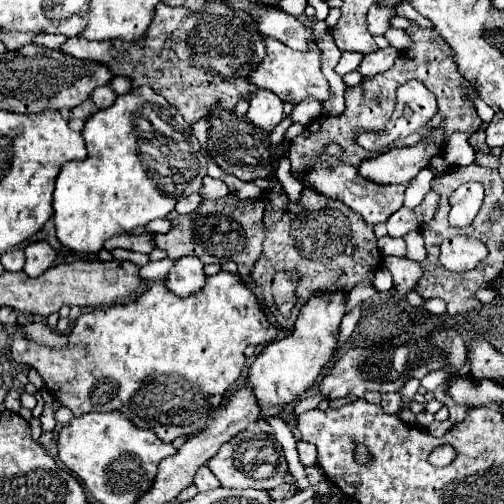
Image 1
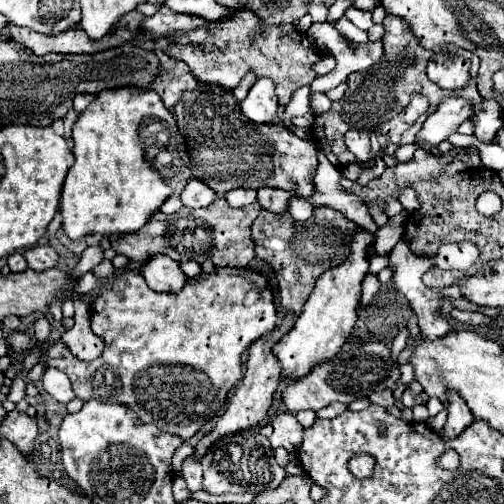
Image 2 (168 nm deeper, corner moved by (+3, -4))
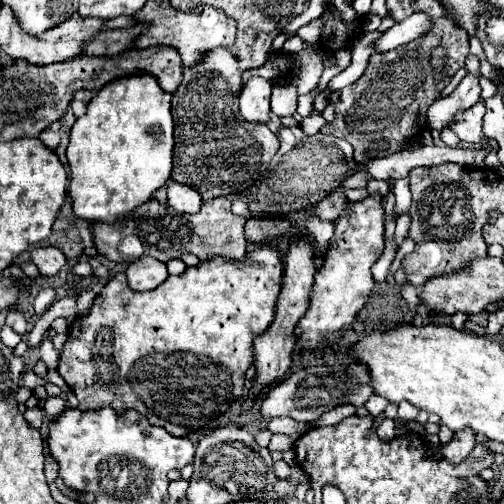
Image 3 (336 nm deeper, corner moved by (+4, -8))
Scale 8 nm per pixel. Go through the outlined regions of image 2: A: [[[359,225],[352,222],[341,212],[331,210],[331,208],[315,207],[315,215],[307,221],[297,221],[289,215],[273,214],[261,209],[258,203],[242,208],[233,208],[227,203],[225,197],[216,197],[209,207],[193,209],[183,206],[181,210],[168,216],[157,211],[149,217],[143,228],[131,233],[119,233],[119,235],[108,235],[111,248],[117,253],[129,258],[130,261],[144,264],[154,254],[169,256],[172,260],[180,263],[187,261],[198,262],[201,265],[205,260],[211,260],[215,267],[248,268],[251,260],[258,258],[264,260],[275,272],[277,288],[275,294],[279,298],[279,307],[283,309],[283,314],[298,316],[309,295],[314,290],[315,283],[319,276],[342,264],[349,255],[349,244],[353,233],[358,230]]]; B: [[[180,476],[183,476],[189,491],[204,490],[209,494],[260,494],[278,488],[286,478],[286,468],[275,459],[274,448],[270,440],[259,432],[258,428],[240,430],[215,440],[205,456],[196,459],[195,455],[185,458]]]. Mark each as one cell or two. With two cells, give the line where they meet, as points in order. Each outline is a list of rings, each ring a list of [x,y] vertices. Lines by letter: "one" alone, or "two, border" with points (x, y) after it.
A: two, border (261, 209), (250, 224), (250, 238), (254, 244), (254, 254), (256, 257)
B: two, border (200, 459), (201, 474), (202, 489)

